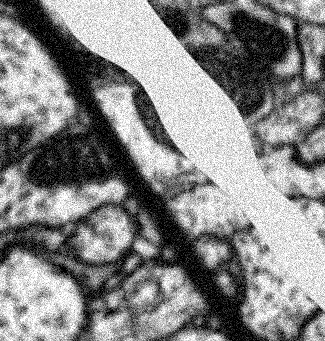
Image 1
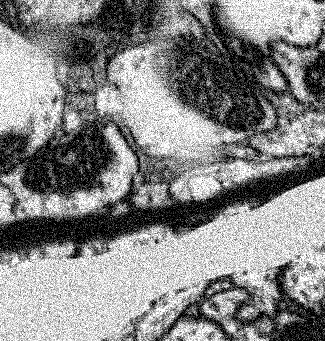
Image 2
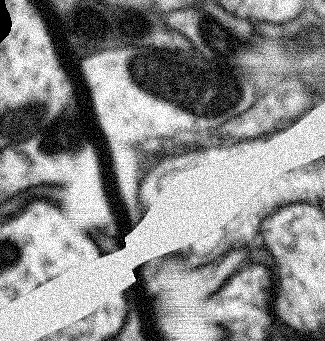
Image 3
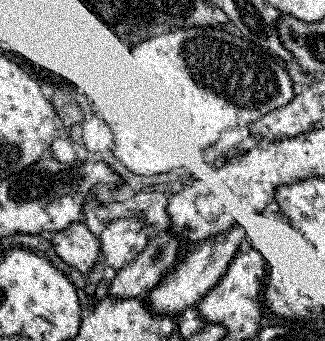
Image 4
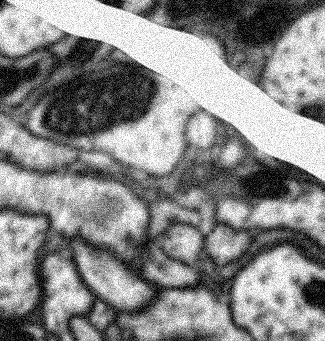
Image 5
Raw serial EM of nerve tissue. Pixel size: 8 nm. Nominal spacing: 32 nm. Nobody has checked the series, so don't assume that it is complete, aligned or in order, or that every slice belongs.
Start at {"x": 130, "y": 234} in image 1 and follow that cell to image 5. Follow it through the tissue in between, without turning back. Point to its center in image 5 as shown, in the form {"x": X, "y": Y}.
{"x": 224, "y": 245}

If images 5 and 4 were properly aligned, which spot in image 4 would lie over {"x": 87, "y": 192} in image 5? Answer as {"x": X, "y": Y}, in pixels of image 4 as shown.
{"x": 234, "y": 178}

